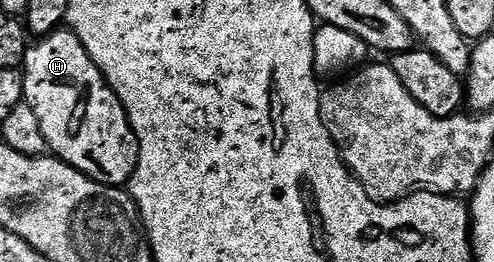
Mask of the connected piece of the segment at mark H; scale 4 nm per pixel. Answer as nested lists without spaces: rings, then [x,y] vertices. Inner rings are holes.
[[[58,29],[50,35],[38,38],[25,52],[23,74],[25,102],[31,105],[31,109],[35,109],[35,117],[39,117],[39,126],[43,129],[48,150],[87,177],[108,187],[124,188],[137,168],[139,141],[131,129],[119,97],[109,88],[109,82],[101,74],[95,61],[91,61],[77,34],[68,29]]]

